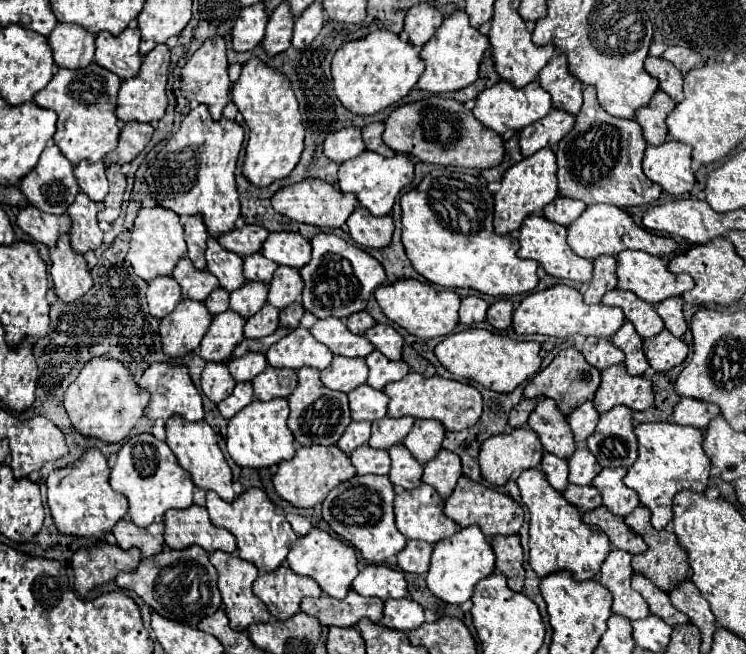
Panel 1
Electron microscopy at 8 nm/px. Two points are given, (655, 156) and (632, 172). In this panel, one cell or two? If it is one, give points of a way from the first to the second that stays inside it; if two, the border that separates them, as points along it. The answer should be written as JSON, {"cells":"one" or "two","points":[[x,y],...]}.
{"cells":"two","points":[[647,146],[643,160],[644,175],[649,180],[652,180],[652,183],[659,185],[663,192]]}

